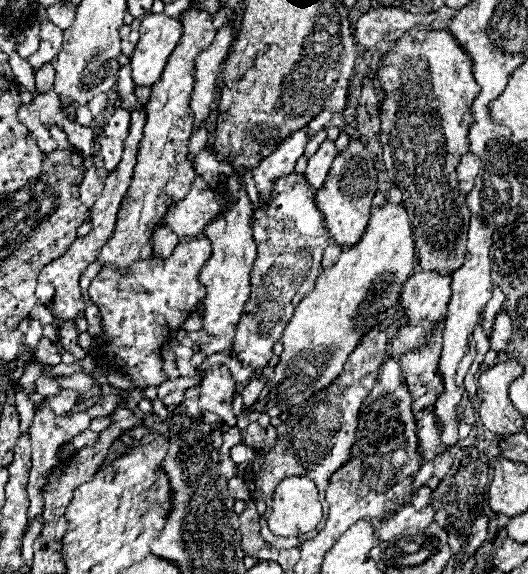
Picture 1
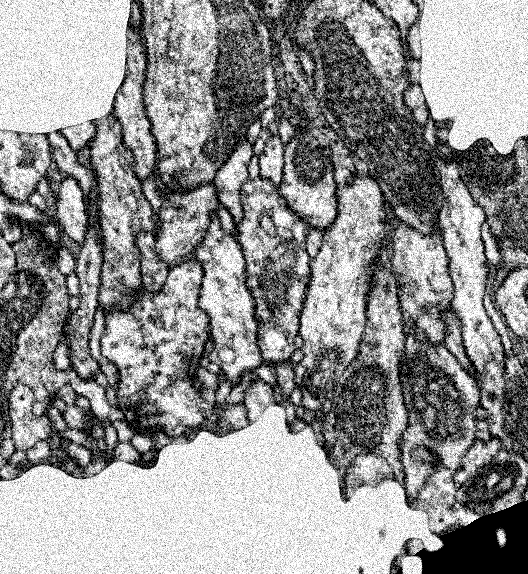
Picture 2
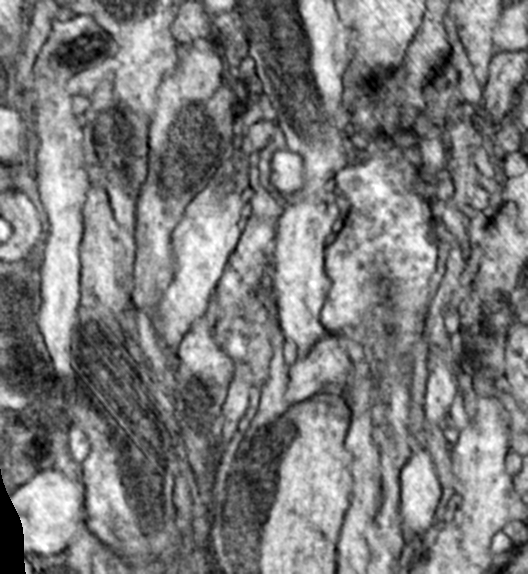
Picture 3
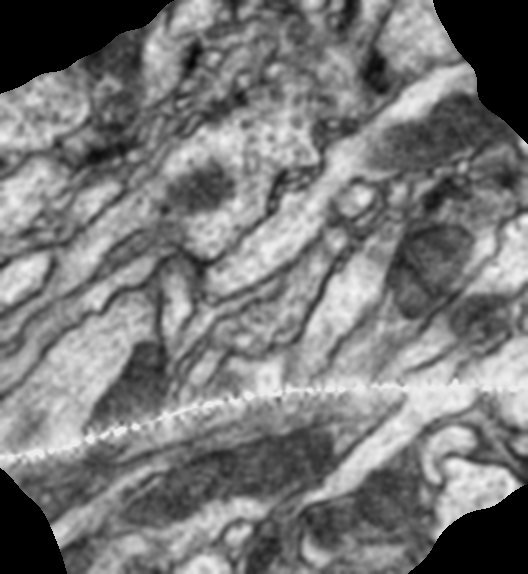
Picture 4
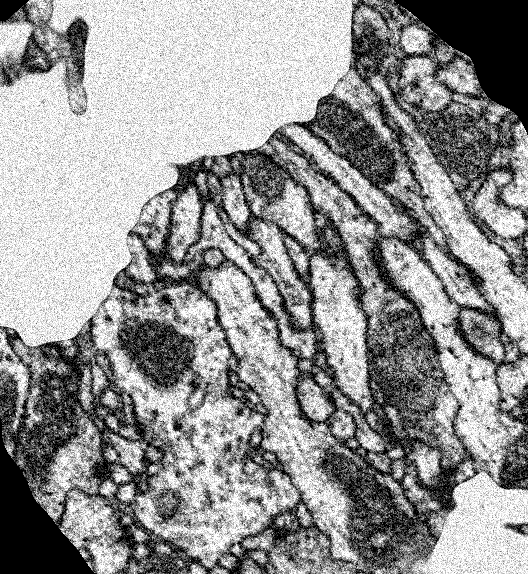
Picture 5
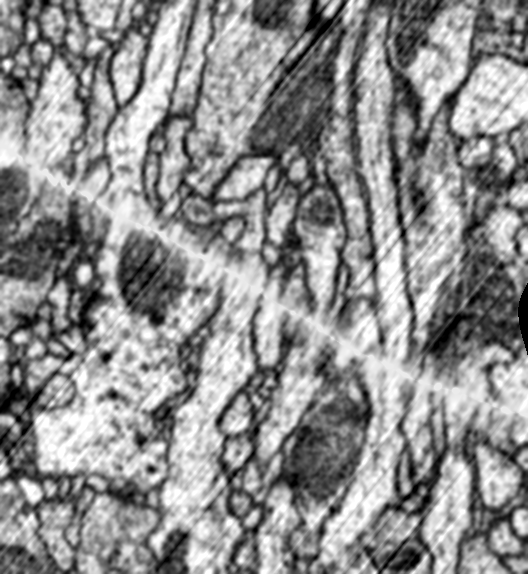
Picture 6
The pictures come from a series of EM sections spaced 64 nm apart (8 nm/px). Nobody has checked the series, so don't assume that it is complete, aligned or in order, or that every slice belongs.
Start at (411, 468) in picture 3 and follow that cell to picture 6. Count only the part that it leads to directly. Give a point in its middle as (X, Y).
(127, 66)

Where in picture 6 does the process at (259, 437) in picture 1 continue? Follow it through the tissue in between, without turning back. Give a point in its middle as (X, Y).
(238, 451)

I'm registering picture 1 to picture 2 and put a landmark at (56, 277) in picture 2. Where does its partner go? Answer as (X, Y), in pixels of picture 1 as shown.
(73, 204)

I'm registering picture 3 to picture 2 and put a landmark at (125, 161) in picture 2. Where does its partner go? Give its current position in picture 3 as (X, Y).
(377, 437)

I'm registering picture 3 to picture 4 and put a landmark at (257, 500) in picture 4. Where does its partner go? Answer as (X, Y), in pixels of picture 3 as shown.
(92, 410)

